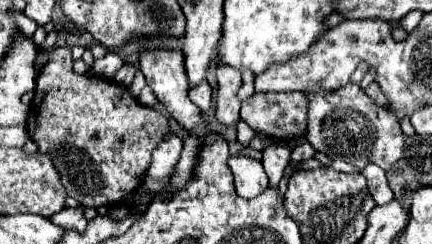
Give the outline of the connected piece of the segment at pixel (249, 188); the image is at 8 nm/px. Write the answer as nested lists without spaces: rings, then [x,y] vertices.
[[[235,155],[235,157],[229,157],[229,167],[233,171],[235,189],[239,197],[251,199],[267,189],[267,173],[263,171],[261,161]]]

